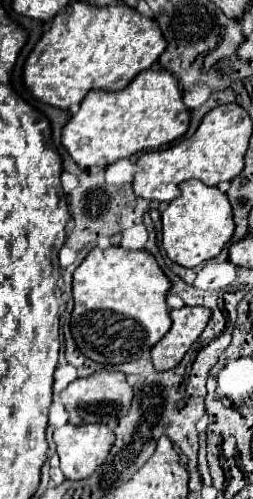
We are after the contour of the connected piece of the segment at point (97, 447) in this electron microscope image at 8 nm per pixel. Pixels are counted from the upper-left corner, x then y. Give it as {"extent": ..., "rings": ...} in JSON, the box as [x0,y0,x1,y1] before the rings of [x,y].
{"extent":[53,423,115,479],"rings":[[[67,423],[53,433],[53,439],[65,477],[87,479],[107,459],[115,433],[103,423]]]}

